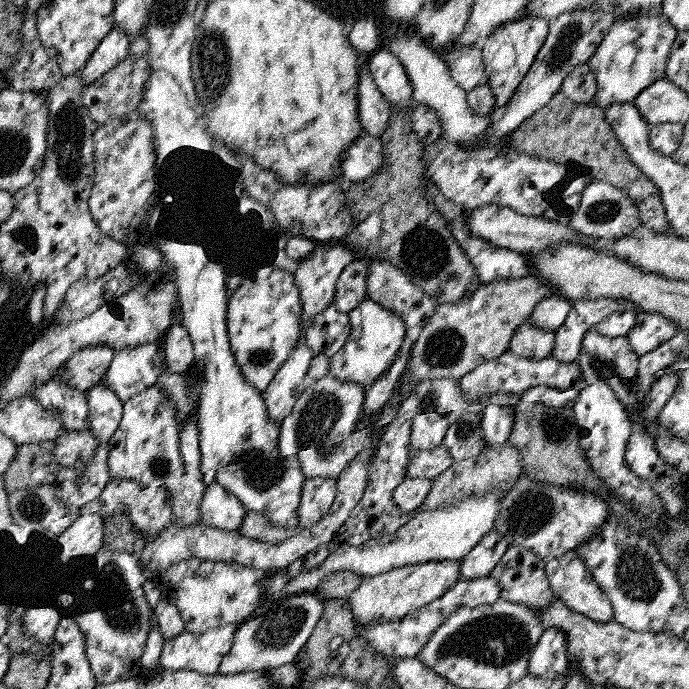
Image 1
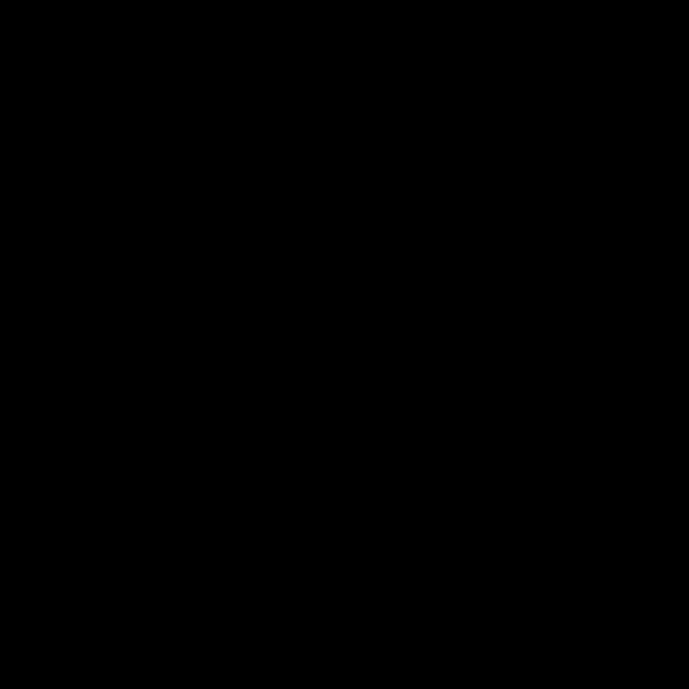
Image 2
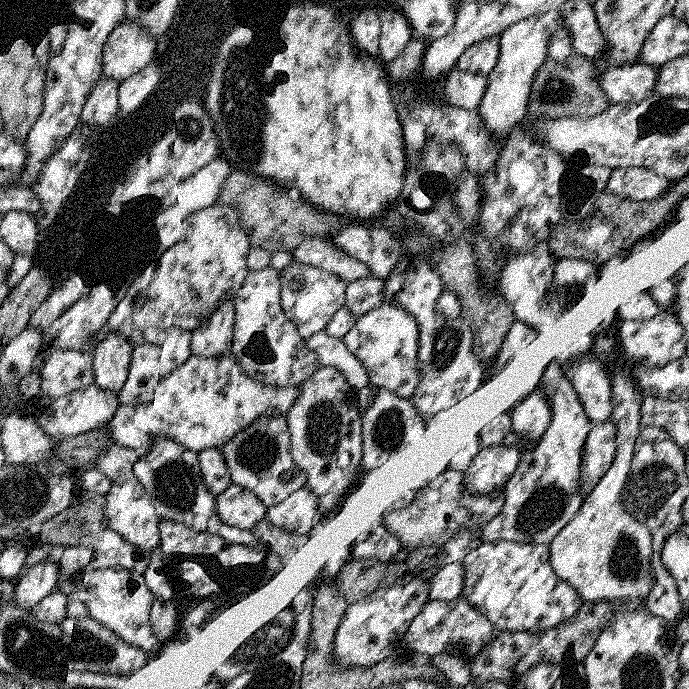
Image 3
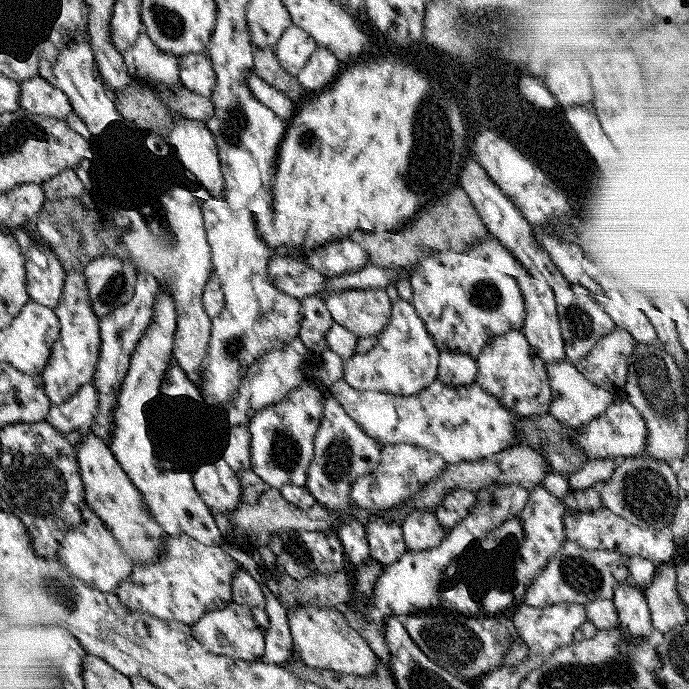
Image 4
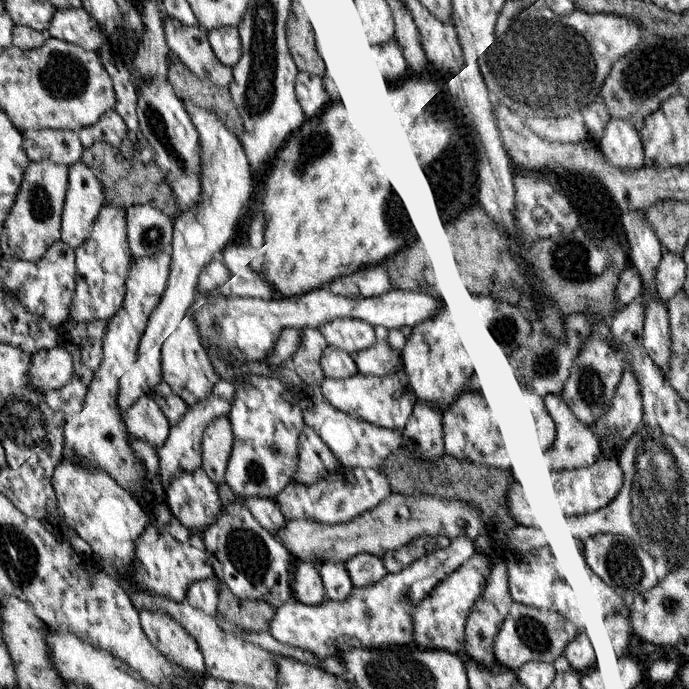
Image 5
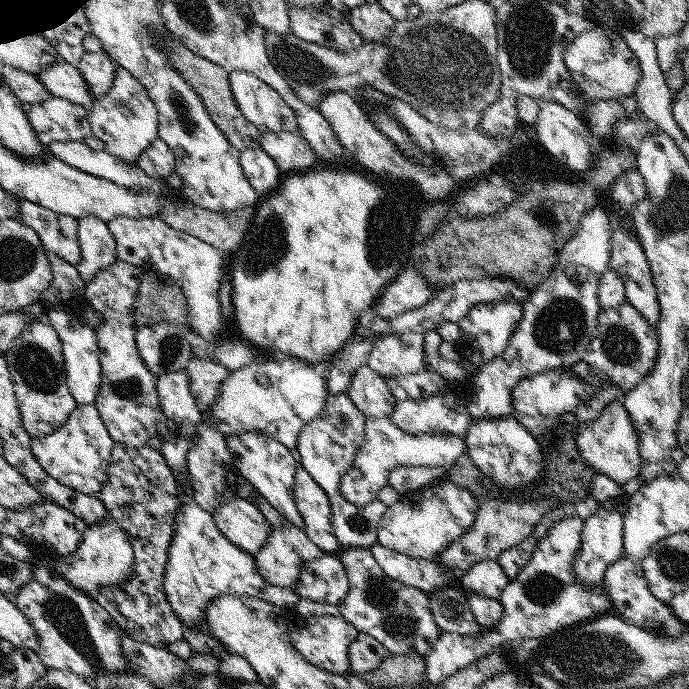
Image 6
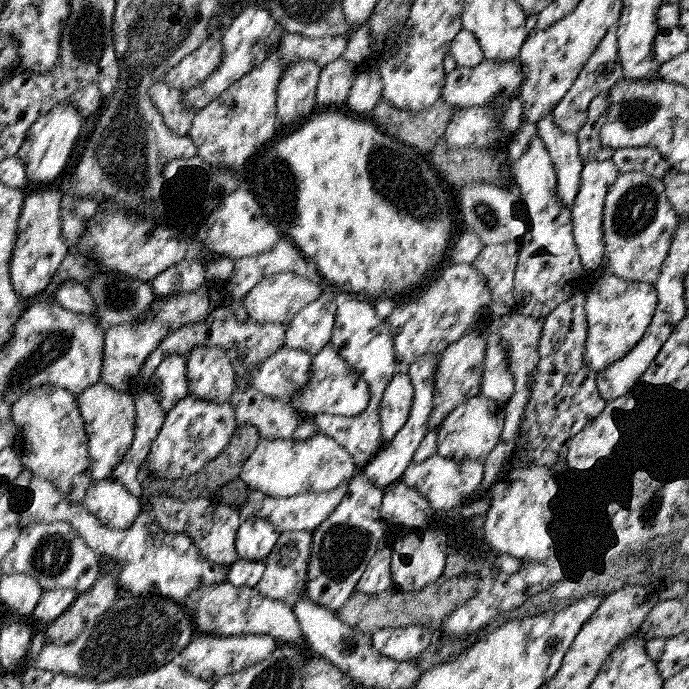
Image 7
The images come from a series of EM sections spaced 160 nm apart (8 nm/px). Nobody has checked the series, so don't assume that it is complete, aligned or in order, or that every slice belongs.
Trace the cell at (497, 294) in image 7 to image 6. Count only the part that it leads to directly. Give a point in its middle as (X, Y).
(204, 377)

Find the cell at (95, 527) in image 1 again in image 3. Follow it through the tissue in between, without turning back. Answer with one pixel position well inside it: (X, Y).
(31, 590)

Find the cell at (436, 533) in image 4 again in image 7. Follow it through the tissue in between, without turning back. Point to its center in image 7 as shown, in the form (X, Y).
(256, 540)

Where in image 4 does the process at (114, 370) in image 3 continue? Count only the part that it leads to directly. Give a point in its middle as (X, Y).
(541, 328)

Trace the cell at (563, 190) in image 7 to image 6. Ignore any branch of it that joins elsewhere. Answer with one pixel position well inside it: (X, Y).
(96, 246)

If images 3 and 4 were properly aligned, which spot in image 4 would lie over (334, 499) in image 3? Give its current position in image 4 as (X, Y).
(337, 516)

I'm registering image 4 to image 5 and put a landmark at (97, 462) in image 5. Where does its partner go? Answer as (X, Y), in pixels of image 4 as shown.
(129, 489)

